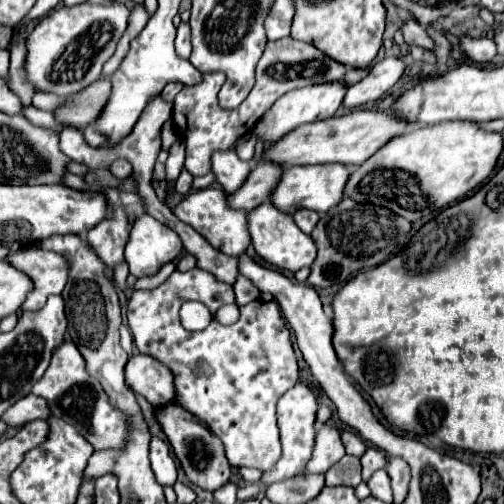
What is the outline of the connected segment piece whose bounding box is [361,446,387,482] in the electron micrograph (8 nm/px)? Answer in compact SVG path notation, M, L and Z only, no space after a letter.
M367 448L367 452L361 456L361 464L363 464L363 482L367 482L371 478L371 474L375 470L381 470L385 468L385 454L379 450L379 448Z

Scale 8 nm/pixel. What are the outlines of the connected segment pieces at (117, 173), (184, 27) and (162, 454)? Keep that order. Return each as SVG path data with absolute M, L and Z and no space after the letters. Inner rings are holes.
M117 160L117 162L113 162L111 164L111 174L117 178L117 180L125 180L125 178L129 178L131 176L131 172L133 172L133 168L131 168L131 164L127 162L127 160Z
M181 22L177 28L177 38L175 38L175 50L181 58L189 58L191 54L191 32L189 32L189 24Z
M151 436L149 458L151 458L151 468L155 472L157 482L163 486L173 486L177 480L177 466L169 454L169 446L157 436Z

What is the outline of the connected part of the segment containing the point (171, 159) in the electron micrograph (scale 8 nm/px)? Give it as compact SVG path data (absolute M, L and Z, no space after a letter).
M178 138L169 150L168 159L165 162L166 167L166 182L169 183L175 178L178 178L185 161L185 143L183 138Z

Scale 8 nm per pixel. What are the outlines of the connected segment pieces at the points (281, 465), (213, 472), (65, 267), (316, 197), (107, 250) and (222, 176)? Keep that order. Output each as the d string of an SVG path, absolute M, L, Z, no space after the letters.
M295 384L277 404L277 426L281 430L281 444L283 444L283 454L281 460L275 464L273 470L265 472L261 482L263 484L273 484L285 478L295 476L297 472L301 472L307 464L307 460L311 458L311 450L313 450L313 440L315 440L315 432L313 432L313 422L315 422L315 412L317 412L317 400L313 396L313 392L305 386L305 384Z
M169 404L165 408L159 408L157 420L191 484L195 484L203 490L215 492L217 488L225 486L231 480L231 466L229 466L229 460L225 458L223 442L199 418L195 418L181 406Z
M27 248L7 256L15 268L25 272L35 288L23 302L21 310L41 310L51 294L61 294L69 278L69 260L55 252L45 252L41 248Z
M339 162L337 164L315 164L315 166L289 166L285 168L285 174L281 176L277 188L273 190L271 200L279 210L287 214L293 214L299 208L327 212L337 202L341 202L343 192L345 192L345 182L349 180L351 172L353 172L351 166L341 166Z
M117 206L113 210L113 216L101 226L95 226L87 234L87 242L93 246L93 250L99 254L99 258L109 266L115 268L123 260L123 248L127 242L127 216L123 212L123 206Z
M227 150L227 152L217 152L213 154L211 158L211 164L213 164L213 172L217 176L217 182L227 190L227 192L233 192L233 190L239 190L247 178L247 174L251 174L251 166L249 162L243 162L239 160L233 150Z

